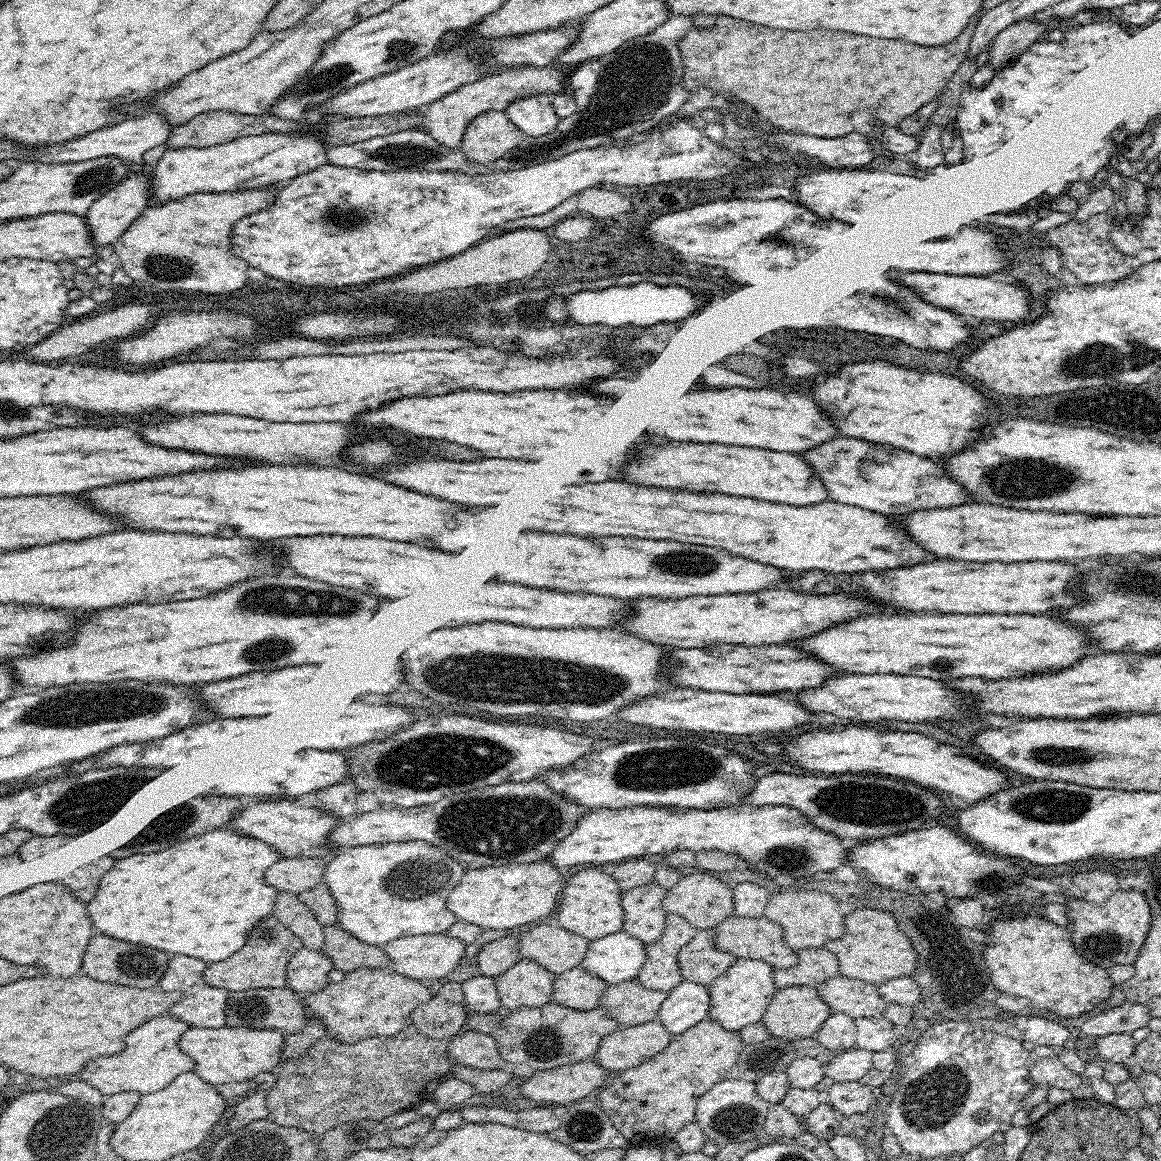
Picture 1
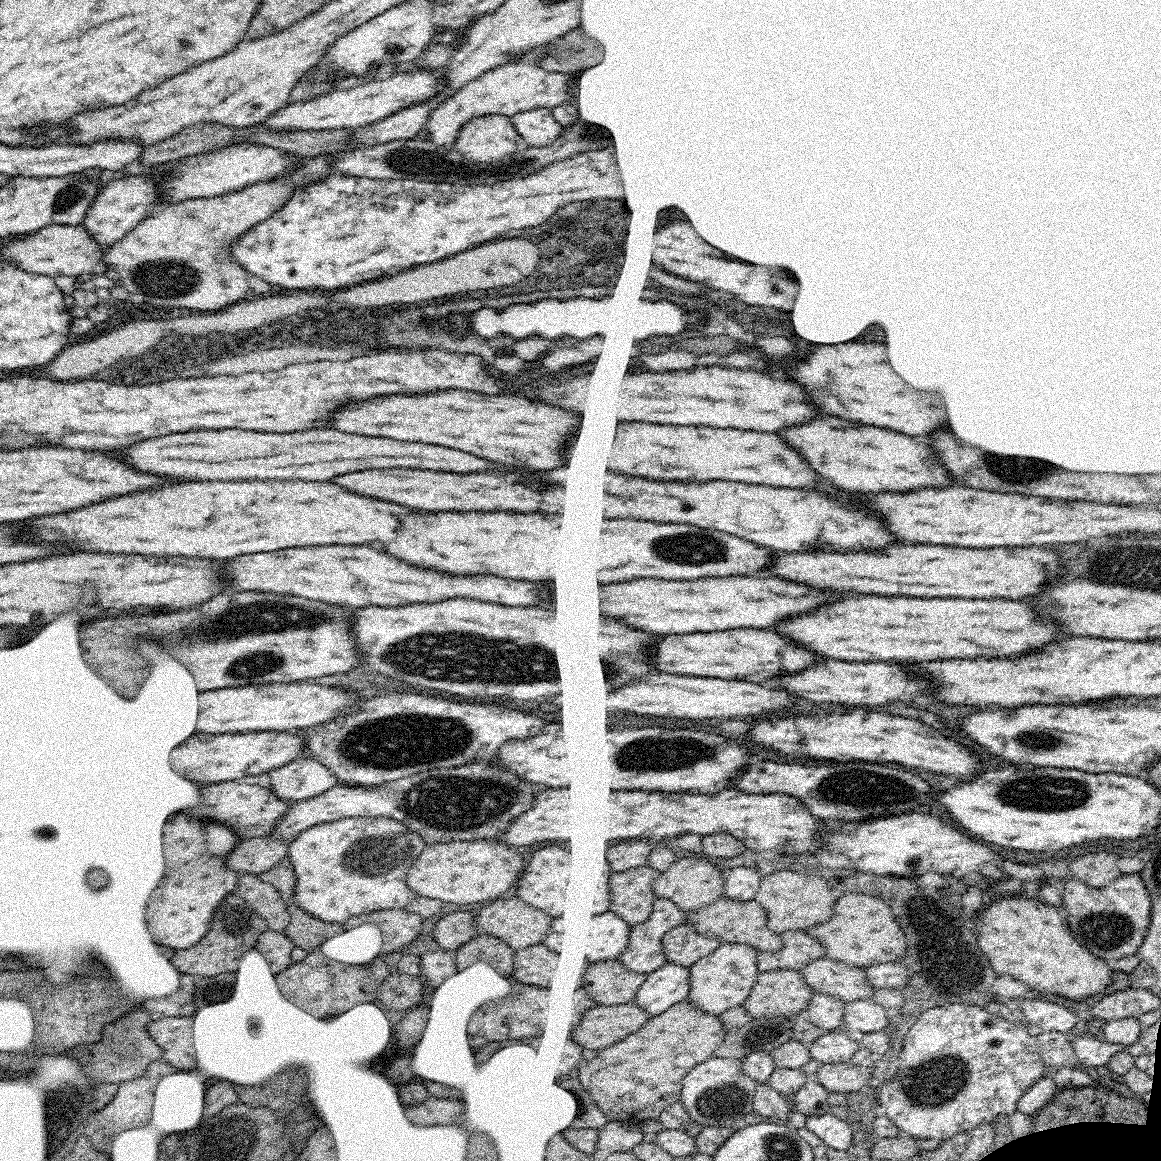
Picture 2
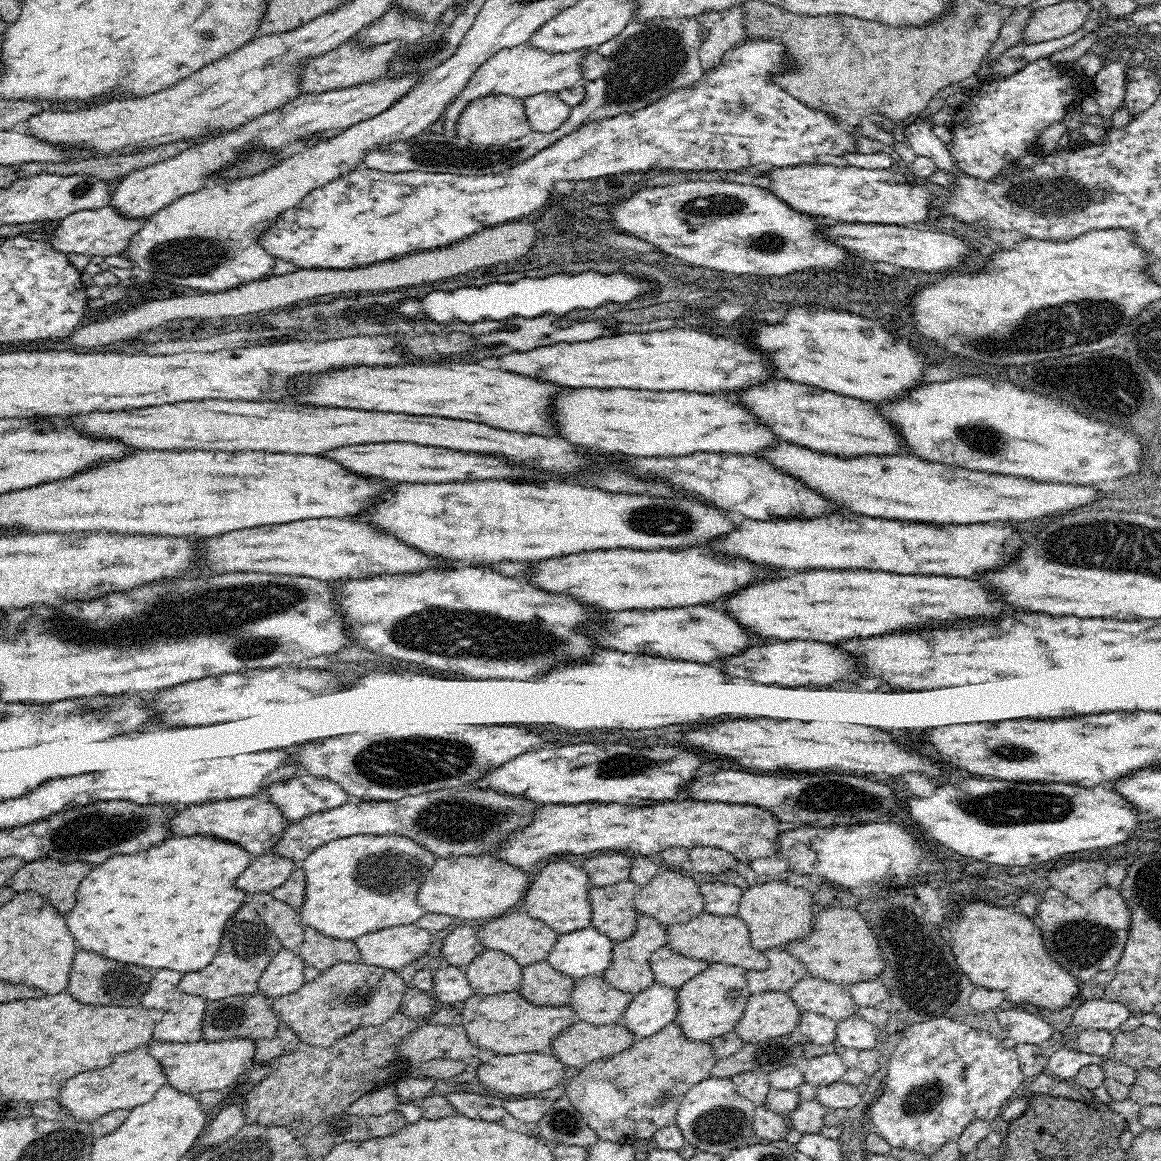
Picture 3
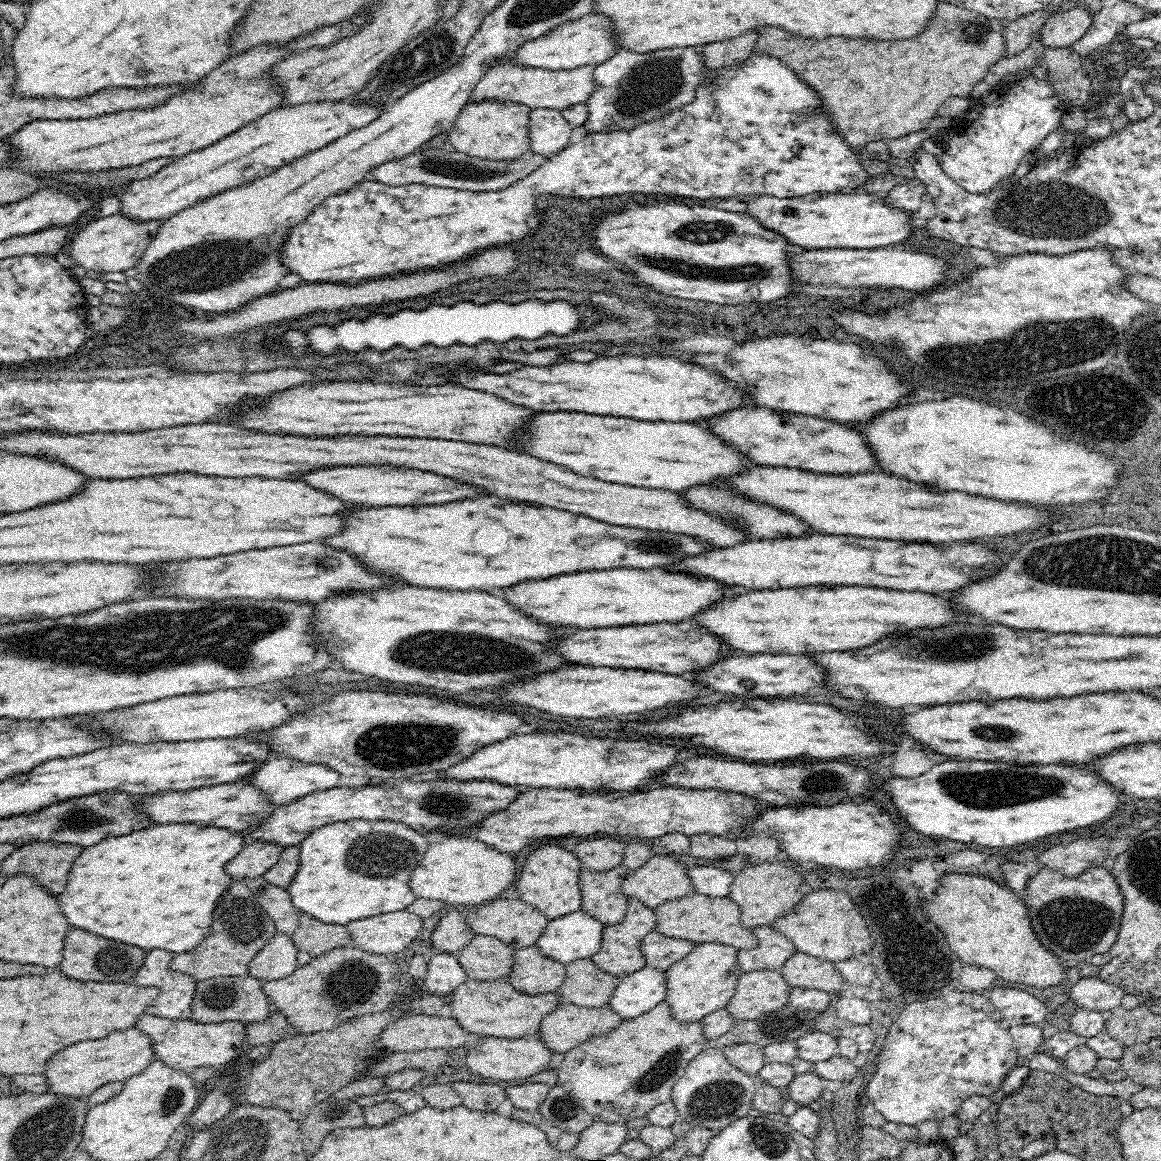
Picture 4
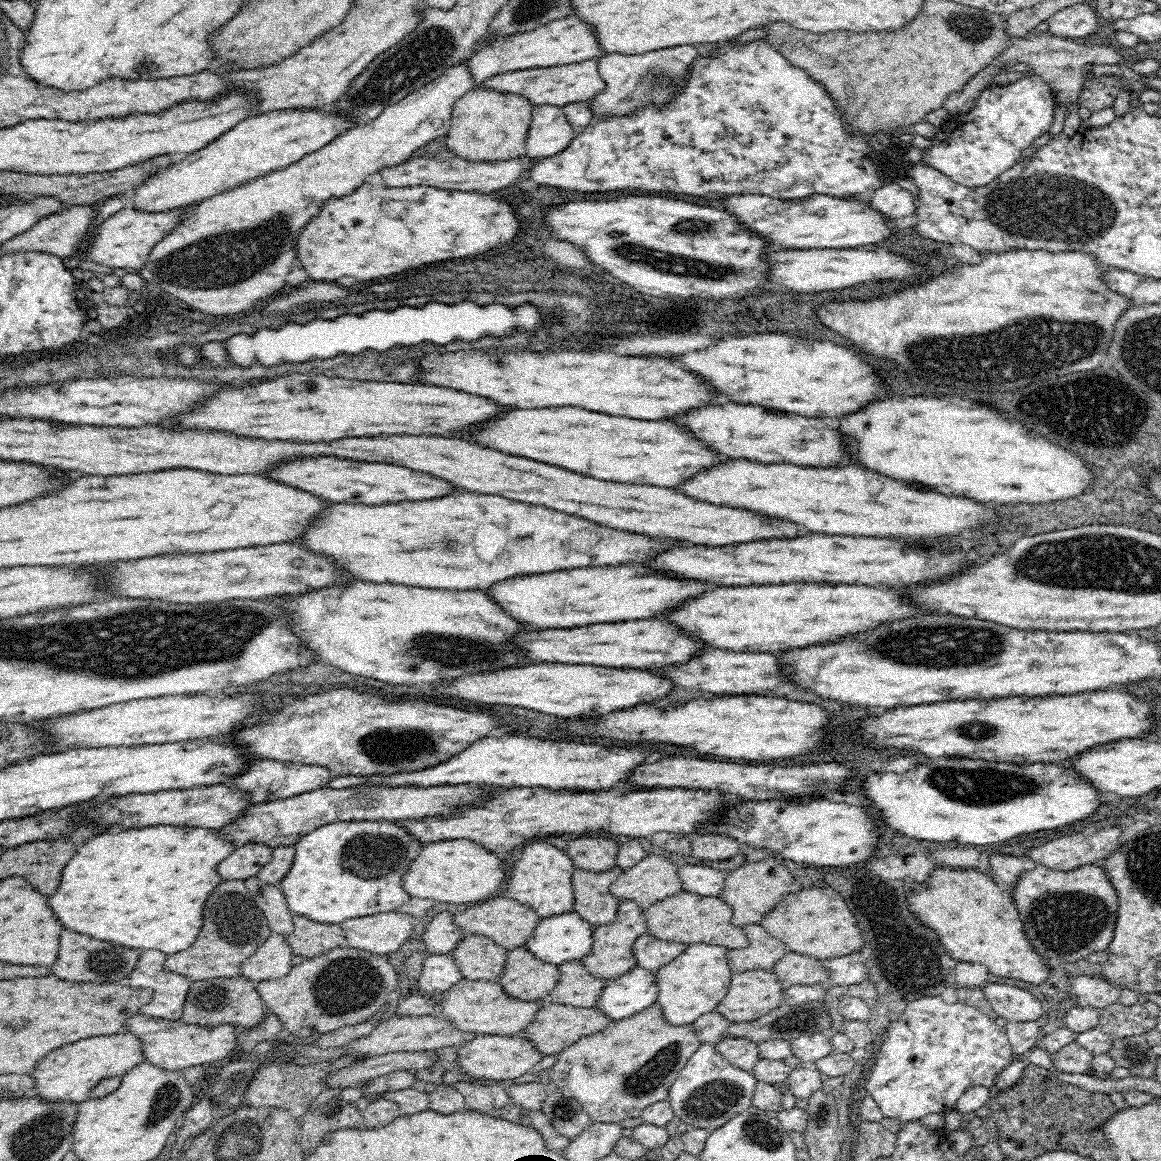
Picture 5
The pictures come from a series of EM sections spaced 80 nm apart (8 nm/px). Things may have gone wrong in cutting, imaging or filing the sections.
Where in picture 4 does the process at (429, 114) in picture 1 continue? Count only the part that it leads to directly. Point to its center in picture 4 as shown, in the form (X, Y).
(535, 87)

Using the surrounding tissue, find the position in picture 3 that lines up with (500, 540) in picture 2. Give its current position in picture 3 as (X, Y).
(515, 517)

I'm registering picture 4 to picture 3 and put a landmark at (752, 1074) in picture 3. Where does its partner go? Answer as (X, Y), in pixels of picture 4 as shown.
(750, 1050)

